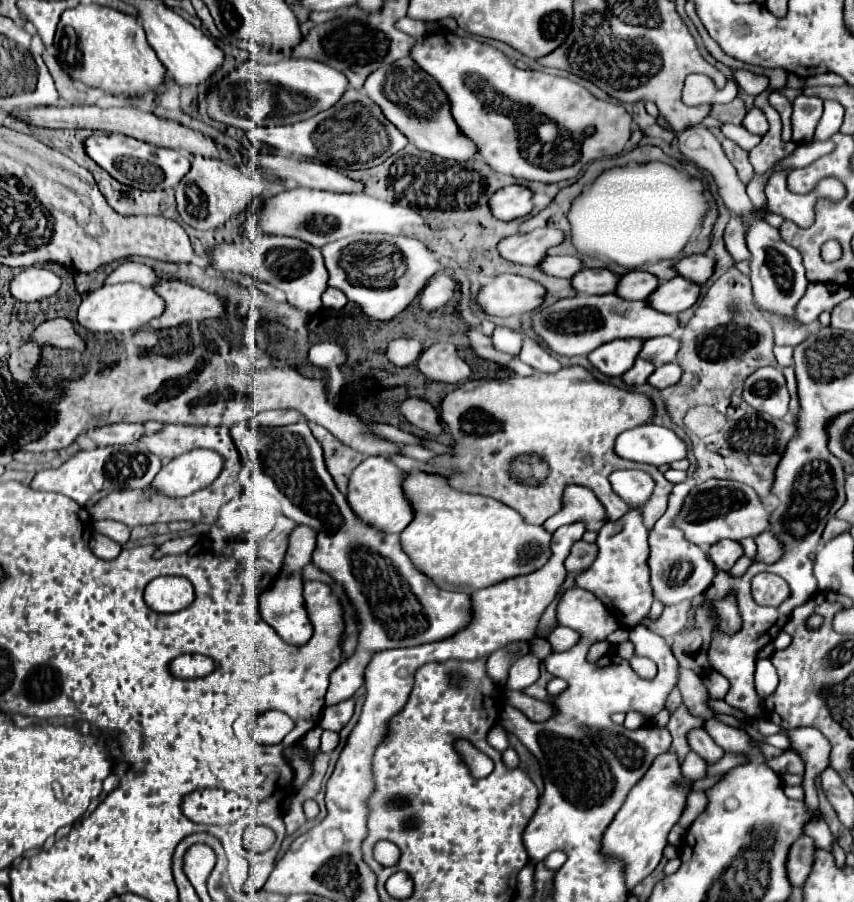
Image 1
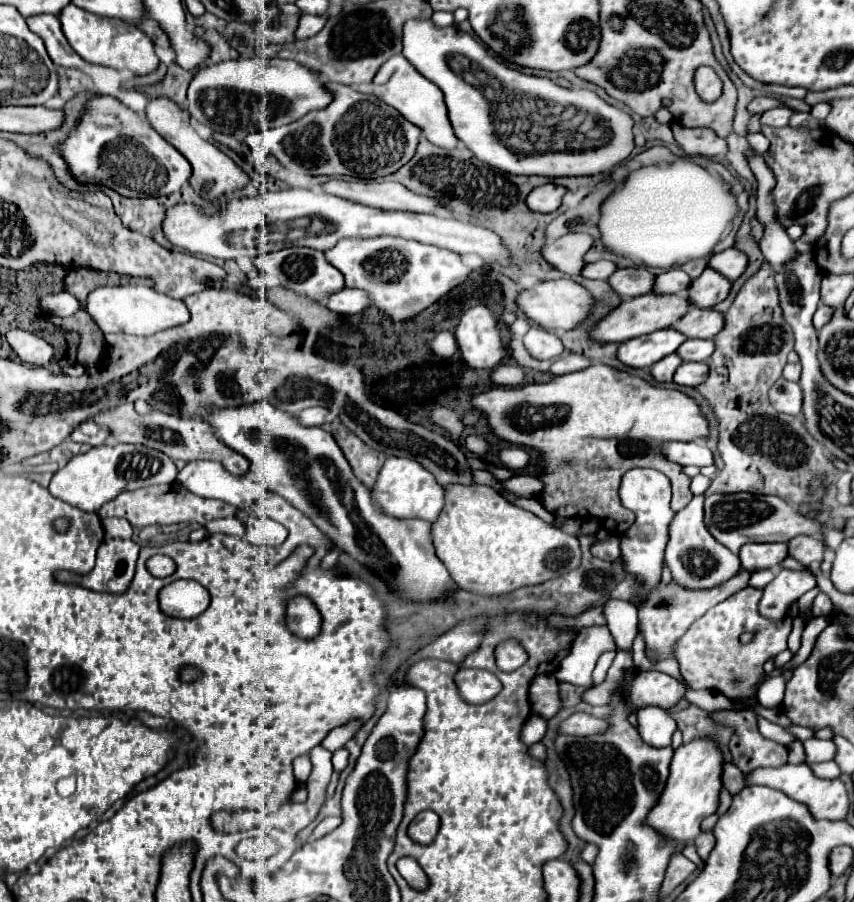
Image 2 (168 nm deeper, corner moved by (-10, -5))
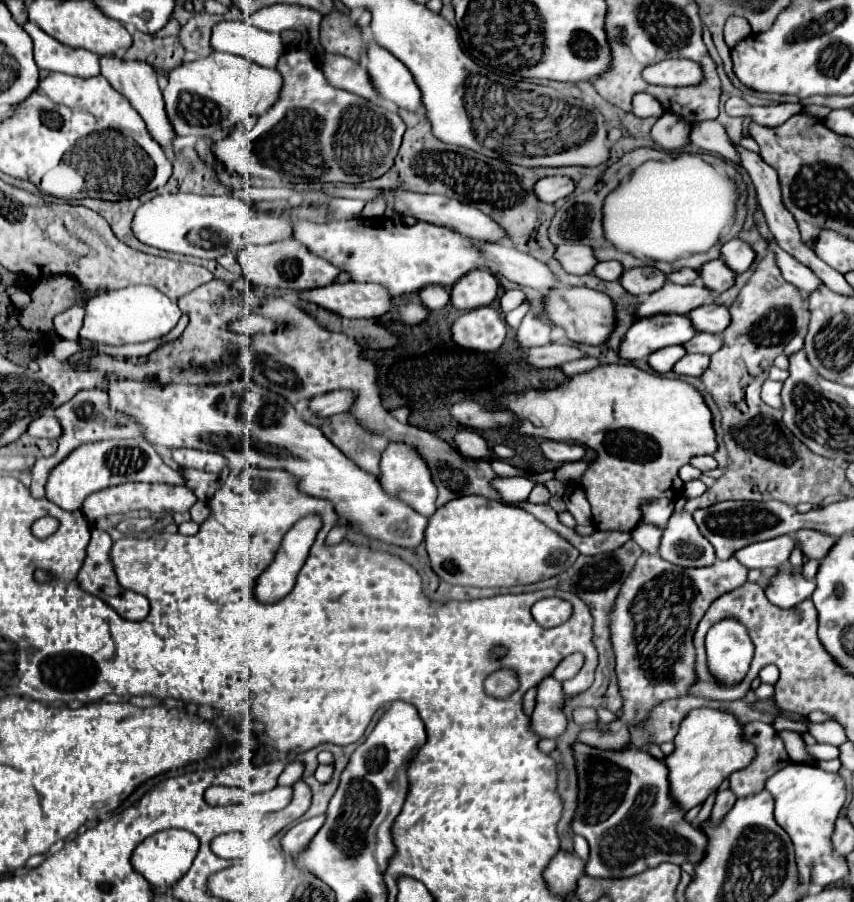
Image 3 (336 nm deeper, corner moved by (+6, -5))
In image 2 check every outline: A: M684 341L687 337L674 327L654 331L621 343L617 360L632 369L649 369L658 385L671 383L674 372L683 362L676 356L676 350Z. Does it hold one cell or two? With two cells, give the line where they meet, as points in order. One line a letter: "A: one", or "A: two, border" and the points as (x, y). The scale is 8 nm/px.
A: two, border (675, 352), (667, 354), (648, 368)

